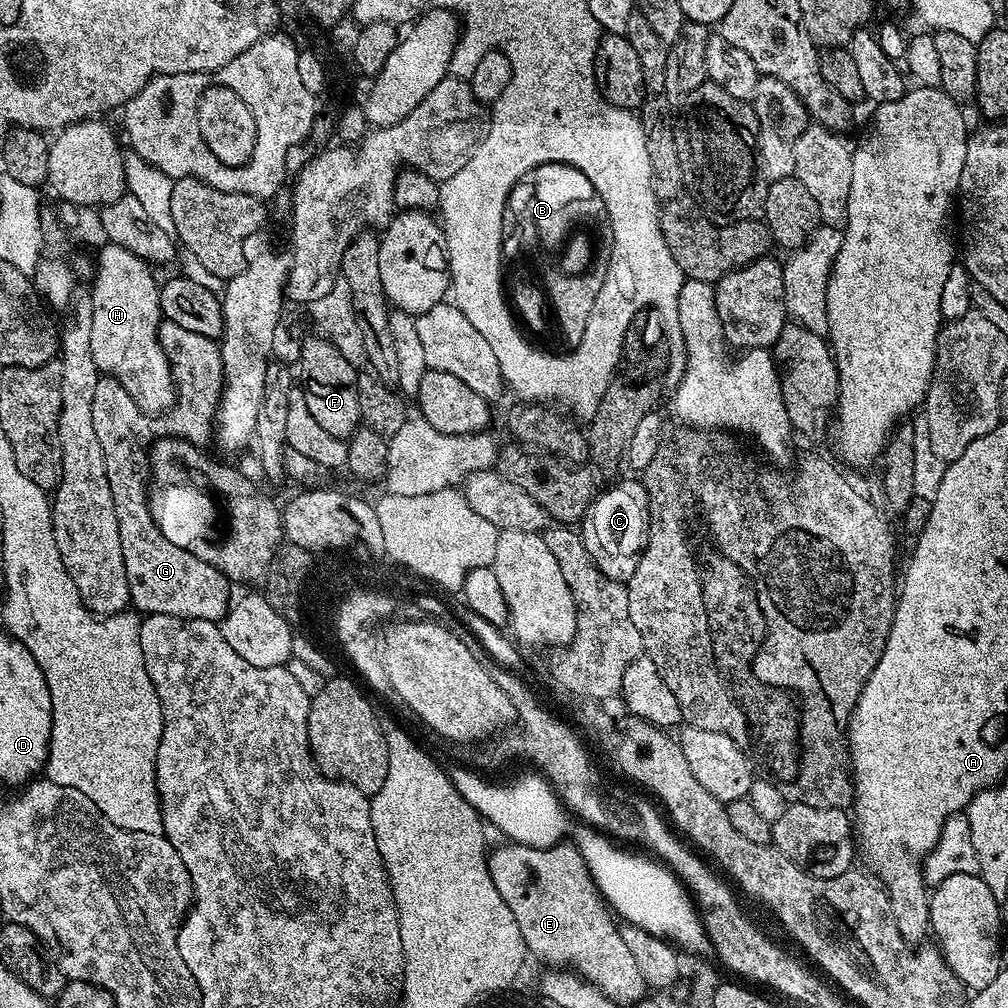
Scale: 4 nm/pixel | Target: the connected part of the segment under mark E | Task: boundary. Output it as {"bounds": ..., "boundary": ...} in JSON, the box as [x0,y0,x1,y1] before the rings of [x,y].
{"bounds":[487,842,646,1005],"boundary":[[[511,842],[502,844],[501,848],[496,848],[493,852],[491,849],[487,853],[488,873],[498,894],[502,894],[506,906],[510,906],[510,914],[514,914],[518,930],[522,930],[525,949],[531,955],[533,952],[542,963],[548,964],[544,966],[567,966],[575,975],[593,984],[613,1005],[639,1005],[646,996],[642,970],[638,970],[638,962],[634,962],[626,942],[622,942],[617,921],[600,895],[576,845],[563,842],[552,848],[534,849]]]}

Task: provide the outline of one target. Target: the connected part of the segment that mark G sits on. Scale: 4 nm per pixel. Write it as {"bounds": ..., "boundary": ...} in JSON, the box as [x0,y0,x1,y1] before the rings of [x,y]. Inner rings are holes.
{"bounds":[94,319,230,622],"boundary":[[[161,319],[158,325],[158,342],[166,354],[166,358],[172,367],[172,379],[176,382],[176,403],[171,409],[159,416],[150,416],[133,404],[126,394],[126,390],[114,377],[101,375],[98,386],[94,386],[94,434],[98,434],[98,442],[102,446],[102,458],[106,466],[108,481],[112,487],[114,496],[114,514],[118,514],[118,538],[125,540],[122,546],[122,562],[126,562],[126,582],[128,583],[129,597],[136,596],[204,596],[204,608],[184,608],[179,609],[178,615],[183,620],[210,620],[213,622],[223,621],[230,607],[228,600],[228,587],[230,581],[224,573],[218,571],[214,565],[207,560],[198,558],[190,554],[184,548],[174,546],[162,534],[162,530],[154,522],[152,509],[150,507],[150,487],[148,488],[149,477],[140,476],[140,471],[145,471],[149,463],[149,452],[152,444],[156,440],[163,439],[164,436],[176,436],[182,440],[197,446],[203,445],[203,440],[207,436],[211,437],[214,432],[214,417],[217,415],[217,405],[220,403],[224,392],[224,372],[223,362],[220,357],[219,343],[211,336],[194,334],[194,330],[186,330],[178,326],[178,322],[170,322]],[[124,488],[132,492],[129,496],[122,496]],[[132,540],[156,540],[147,548],[144,544],[136,544],[132,548]]]}

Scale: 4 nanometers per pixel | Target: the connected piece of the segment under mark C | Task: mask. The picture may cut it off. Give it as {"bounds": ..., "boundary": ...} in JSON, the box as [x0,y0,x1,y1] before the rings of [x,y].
{"bounds":[582,479,648,582],"boundary":[[[639,479],[624,480],[597,495],[582,520],[582,535],[590,558],[606,578],[626,582],[634,574],[648,540],[648,495]]]}

